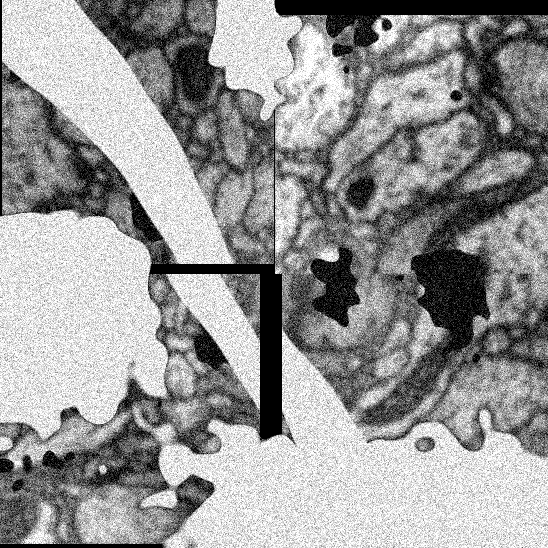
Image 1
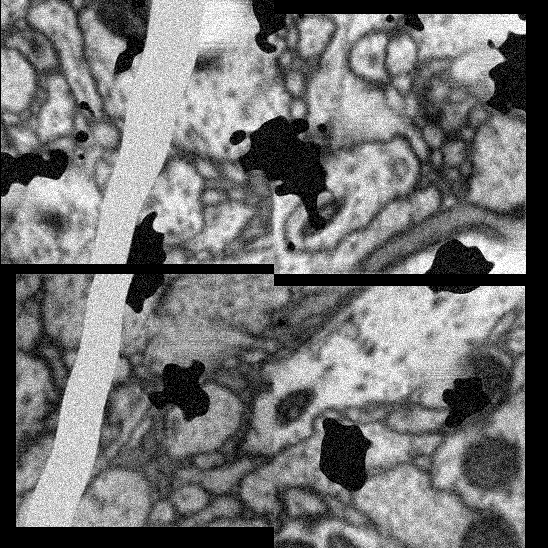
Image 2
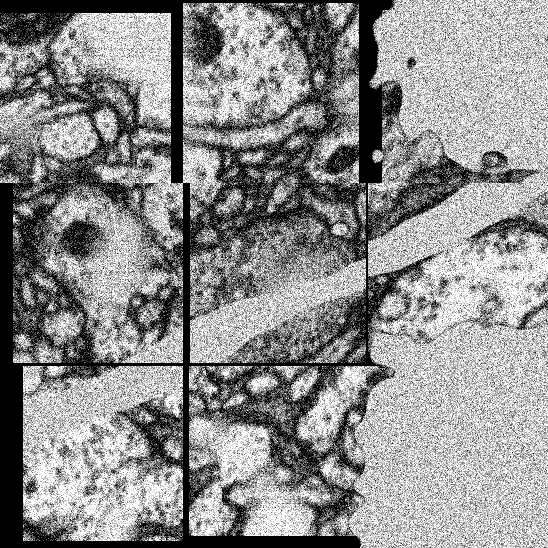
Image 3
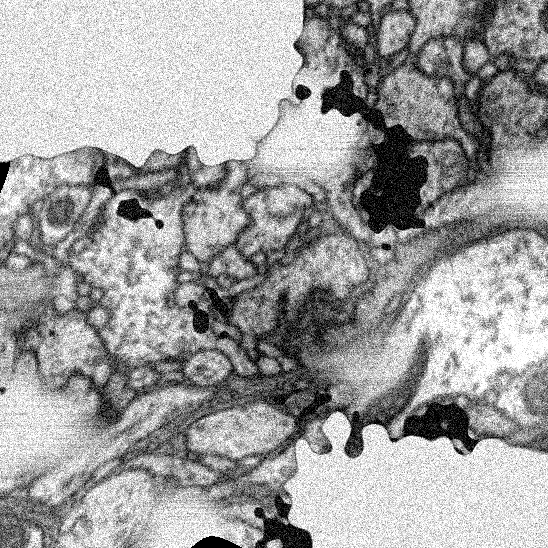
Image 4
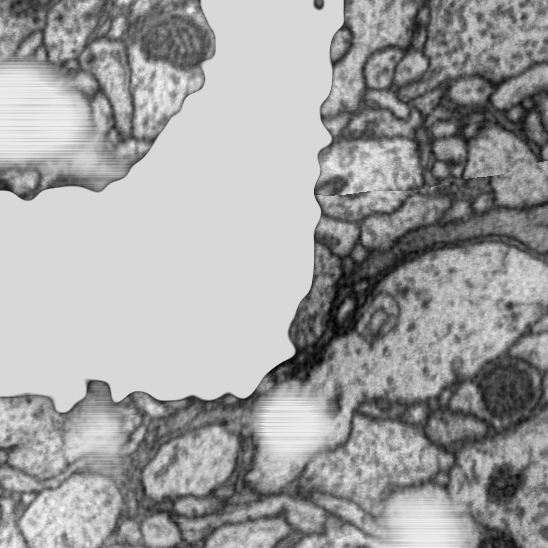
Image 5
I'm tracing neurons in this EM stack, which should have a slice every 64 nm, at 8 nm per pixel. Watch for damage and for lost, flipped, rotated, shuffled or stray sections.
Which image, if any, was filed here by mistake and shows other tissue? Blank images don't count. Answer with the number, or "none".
none

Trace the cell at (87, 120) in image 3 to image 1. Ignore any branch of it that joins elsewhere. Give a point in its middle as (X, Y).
(149, 82)

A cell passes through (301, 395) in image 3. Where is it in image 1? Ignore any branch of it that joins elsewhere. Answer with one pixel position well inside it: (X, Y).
(390, 365)

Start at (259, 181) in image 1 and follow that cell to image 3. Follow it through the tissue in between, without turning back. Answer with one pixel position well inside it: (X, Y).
(229, 205)

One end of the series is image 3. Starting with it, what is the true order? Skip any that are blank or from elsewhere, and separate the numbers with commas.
3, 5, 2, 4, 1

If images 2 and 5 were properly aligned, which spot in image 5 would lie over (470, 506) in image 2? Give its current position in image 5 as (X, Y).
(482, 524)

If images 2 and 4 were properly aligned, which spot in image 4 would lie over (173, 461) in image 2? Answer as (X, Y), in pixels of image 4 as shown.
(190, 460)

